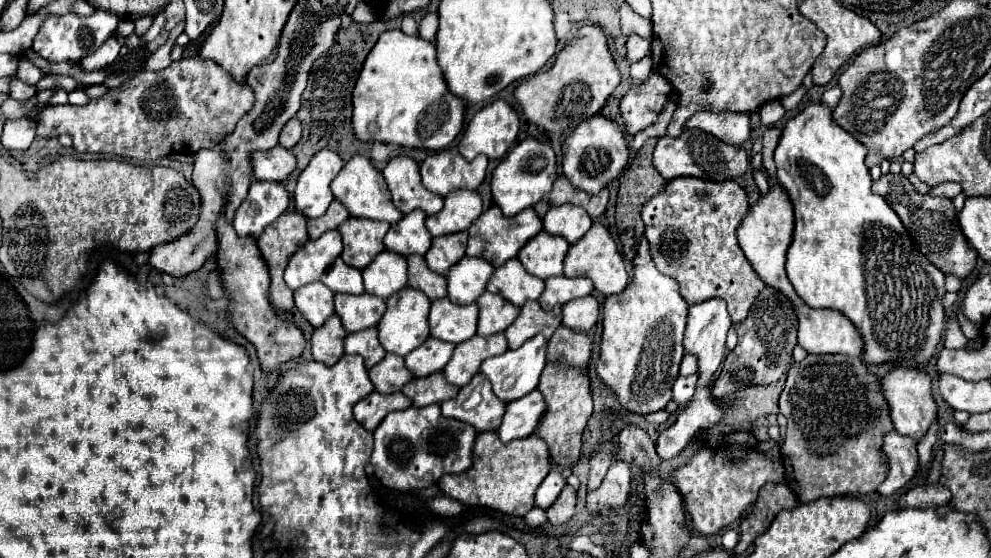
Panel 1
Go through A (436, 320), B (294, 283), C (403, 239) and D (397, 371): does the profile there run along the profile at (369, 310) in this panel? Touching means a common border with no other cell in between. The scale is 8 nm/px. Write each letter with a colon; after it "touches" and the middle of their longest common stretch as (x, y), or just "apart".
A: apart
B: apart
C: apart
D: apart

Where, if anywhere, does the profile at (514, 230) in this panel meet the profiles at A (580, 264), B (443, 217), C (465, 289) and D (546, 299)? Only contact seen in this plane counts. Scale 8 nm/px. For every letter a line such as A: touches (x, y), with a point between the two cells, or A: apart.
A: apart
B: touches (475, 220)
C: touches (483, 259)
D: apart

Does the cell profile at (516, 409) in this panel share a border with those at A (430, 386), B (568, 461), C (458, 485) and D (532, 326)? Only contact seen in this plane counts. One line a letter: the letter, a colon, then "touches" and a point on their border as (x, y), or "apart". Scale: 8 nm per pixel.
A: apart
B: touches (545, 408)
C: touches (512, 439)
D: apart

